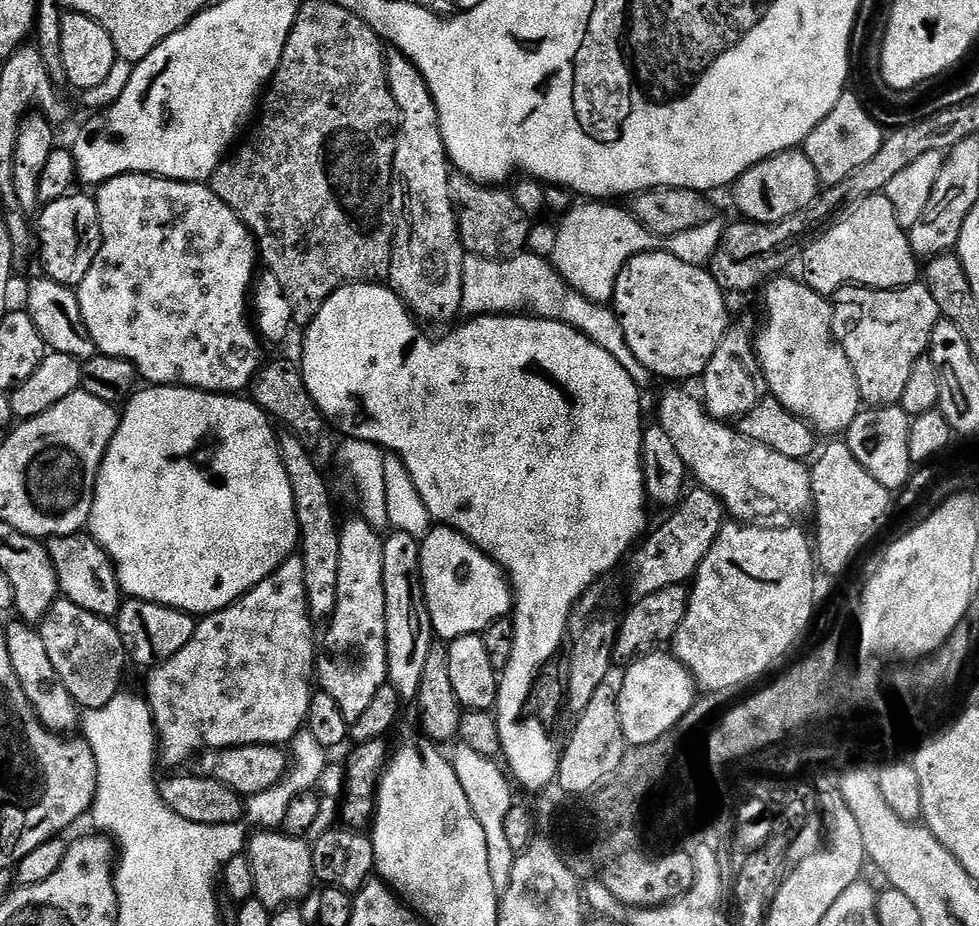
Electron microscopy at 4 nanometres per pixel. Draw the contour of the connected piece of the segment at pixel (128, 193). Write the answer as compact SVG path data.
M129 174L116 176L95 189L94 199L100 215L100 249L94 258L94 266L86 278L82 278L80 287L75 289L78 302L82 306L82 318L86 322L86 330L90 330L90 338L94 338L96 351L102 356L126 358L126 362L134 365L137 373L144 376L152 386L179 386L181 388L199 388L202 392L219 392L221 394L240 394L251 385L252 379L262 367L260 360L261 337L258 335L253 321L250 319L250 289L257 279L258 249L255 239L248 231L240 215L218 194L212 192L207 183L188 184L185 180L166 180L163 176L142 176Z

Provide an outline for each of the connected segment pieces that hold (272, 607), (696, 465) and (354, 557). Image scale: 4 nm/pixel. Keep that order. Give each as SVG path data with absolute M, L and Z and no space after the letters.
M293 554L245 596L197 623L194 638L165 664L147 673L146 699L156 724L158 752L168 764L184 764L205 750L241 748L247 744L287 745L305 727L312 685L312 627L302 574L302 558Z
M668 386L660 396L660 405L656 412L660 415L658 426L670 434L678 454L682 454L691 479L697 485L710 490L724 504L724 511L733 521L741 524L759 524L761 526L784 526L791 516L800 516L813 507L812 473L809 465L803 460L786 458L786 454L778 454L770 446L759 444L744 436L735 427L715 420L704 410L704 405L687 392L684 386Z
M363 518L356 520L344 520L340 530L340 553L342 554L342 566L338 566L338 606L334 610L330 623L327 625L328 637L324 640L324 684L323 691L330 694L330 698L334 698L334 702L338 702L338 706L342 710L342 714L346 714L346 718L351 722L362 718L362 714L370 707L370 701L374 699L374 694L378 694L380 688L385 687L388 678L388 651L386 650L386 594L382 586L382 550L384 542L379 531L372 528Z

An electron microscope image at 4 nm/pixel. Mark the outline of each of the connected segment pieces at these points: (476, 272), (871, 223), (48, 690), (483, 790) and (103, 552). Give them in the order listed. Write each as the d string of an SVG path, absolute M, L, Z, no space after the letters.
M525 250L519 256L509 256L506 260L487 260L481 256L465 255L462 266L462 306L465 317L494 316L497 314L520 314L531 310L537 317L557 320L576 328L584 336L589 336L606 354L610 354L641 386L647 385L650 373L626 342L622 326L615 311L608 304L594 304L578 290L571 288L558 274L551 259L535 256L532 250Z
M887 194L871 196L855 204L804 249L803 260L803 283L825 298L831 297L831 292L832 295L839 293L845 286L887 290L905 288L918 280L918 258L912 252L906 229L894 218L894 206L890 206Z
M19 619L3 629L6 634L6 650L10 650L10 663L14 666L14 674L18 674L18 682L22 682L22 691L36 711L40 723L50 732L72 734L77 731L82 720L82 712L72 702L70 690L62 686L62 678L58 678L58 670L50 662L50 653L46 650L46 642L42 642L39 631L33 625Z
M459 743L456 748L454 754L452 753L453 768L458 774L458 782L462 782L462 790L466 790L470 810L474 810L474 818L478 818L482 831L486 834L490 878L494 878L494 882L500 886L507 881L517 857L517 853L512 851L510 842L506 839L506 814L510 814L514 806L514 800L512 800L514 784L509 773L503 767L498 768L497 761L475 753L465 744Z
M75 532L65 536L54 536L47 541L48 557L56 571L56 582L63 599L98 614L115 618L120 613L122 589L116 577L116 566L108 556L108 551L91 534Z

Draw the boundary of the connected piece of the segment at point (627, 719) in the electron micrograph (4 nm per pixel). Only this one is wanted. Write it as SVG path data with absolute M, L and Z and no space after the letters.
M661 650L631 661L624 672L624 681L618 684L618 718L622 718L622 734L625 745L637 748L662 738L662 734L672 732L682 718L694 706L698 699L698 685L689 674L688 668L681 660L677 660L671 651Z

